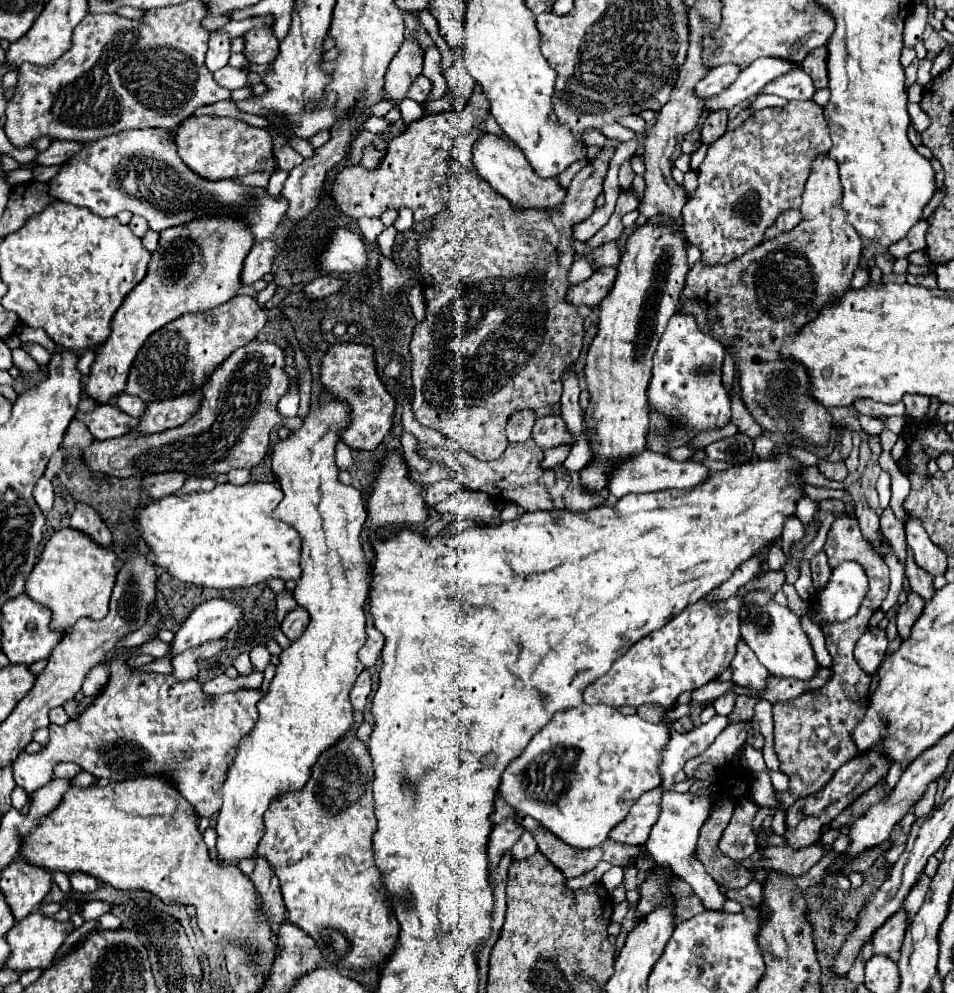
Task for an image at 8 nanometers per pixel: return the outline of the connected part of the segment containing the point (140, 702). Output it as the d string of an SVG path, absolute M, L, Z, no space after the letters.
M151 609L149 621L127 637L123 637L105 657L105 665L109 667L109 681L97 695L97 699L77 717L71 719L65 727L49 725L51 739L39 753L21 753L17 761L13 761L13 777L19 787L27 793L33 793L45 787L53 779L53 767L61 761L71 761L81 765L87 773L97 779L107 777L109 781L127 781L137 777L165 777L173 783L175 789L195 807L197 817L213 817L221 809L221 785L225 783L227 769L231 759L237 753L237 745L243 735L247 735L257 721L257 701L263 697L259 689L241 689L235 693L223 695L205 695L201 683L195 681L173 681L171 675L159 673L135 673L133 667L127 665L129 655L125 651L137 649L143 643L157 637L159 625L163 621L161 611Z

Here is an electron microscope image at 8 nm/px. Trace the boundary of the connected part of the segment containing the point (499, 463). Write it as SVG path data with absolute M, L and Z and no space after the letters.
M397 387L397 401L403 403L403 429L413 433L417 437L417 455L425 457L429 463L439 463L449 469L449 475L463 487L471 491L483 491L491 495L497 501L503 503L515 503L521 505L525 511L551 511L551 509L569 509L569 511L585 511L593 507L601 507L609 493L607 489L593 493L587 491L581 483L579 473L569 473L565 467L557 465L553 469L543 469L543 451L537 449L537 443L533 439L527 439L525 443L511 443L505 453L495 461L479 461L473 455L465 451L449 451L439 449L439 433L421 427L411 411L411 403L403 397L401 389Z

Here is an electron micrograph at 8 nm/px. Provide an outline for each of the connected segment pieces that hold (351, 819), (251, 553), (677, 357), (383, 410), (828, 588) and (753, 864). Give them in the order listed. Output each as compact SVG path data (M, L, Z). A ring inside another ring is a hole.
M347 735L341 737L335 745L331 745L327 751L323 751L319 755L317 763L311 769L311 777L303 785L303 789L299 789L295 793L283 793L281 797L277 797L277 801L273 801L273 805L269 805L269 811L265 813L265 837L261 839L261 843L257 847L257 855L267 859L273 873L281 881L281 893L283 893L285 907L287 907L287 921L291 921L293 925L299 925L299 929L303 929L309 937L315 939L325 961L339 963L345 969L371 969L371 967L383 963L383 959L395 949L395 943L399 937L399 921L395 919L395 913L393 913L391 905L387 903L387 900L391 900L392 897L387 895L387 889L381 881L381 871L375 867L375 861L373 861L373 845L371 845L373 841L371 839L373 839L373 833L377 831L377 819L375 819L371 785L373 785L373 759L369 757L367 743L359 741L357 737L347 737Z
M221 483L211 491L197 491L189 495L169 495L157 501L151 501L139 509L135 515L135 525L139 539L155 555L155 563L169 571L171 577L203 585L211 589L235 589L249 587L273 577L281 579L299 579L301 577L301 539L299 533L285 521L273 519L275 507L281 503L283 491L273 483L245 483L231 485Z
M675 313L667 323L667 329L657 345L653 357L653 377L647 391L649 403L663 413L663 417L691 425L697 429L721 429L729 423L731 403L729 395L721 383L721 365L725 349L723 345L703 333L689 313ZM701 367L711 367L711 373L699 373Z
M335 343L319 367L319 381L323 391L331 391L333 397L349 405L351 425L341 433L341 439L351 449L377 449L393 427L395 399L377 375L375 349L363 343Z
M845 561L833 569L829 583L819 591L817 601L811 603L807 617L815 625L821 625L823 621L845 621L859 611L867 587L869 581L861 565Z
M769 845L769 849L765 849L765 853L753 853L751 857L743 859L741 865L747 869L781 869L783 873L789 875L805 875L821 857L825 857L827 853L831 853L831 845L825 849L821 849L819 845L811 845L805 849L791 849L787 845Z

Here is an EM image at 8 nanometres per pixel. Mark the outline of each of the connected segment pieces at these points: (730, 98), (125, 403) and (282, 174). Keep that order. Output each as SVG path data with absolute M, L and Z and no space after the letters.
M771 57L757 59L743 73L739 73L739 77L733 81L733 85L729 85L729 89L719 93L717 97L705 99L703 101L703 111L721 111L721 109L729 111L737 103L751 99L769 81L777 79L779 75L783 75L783 73L795 69L795 67L797 67L795 63L777 61L777 59L771 59Z
M121 393L117 397L117 405L131 417L141 417L141 413L145 413L145 403L139 397L131 397L127 393Z
M277 169L273 175L271 175L271 181L269 181L269 187L267 187L267 191L271 193L271 195L277 195L277 193L281 193L281 189L283 189L283 183L285 183L285 179L289 177L289 173L287 171L281 171L281 169Z

